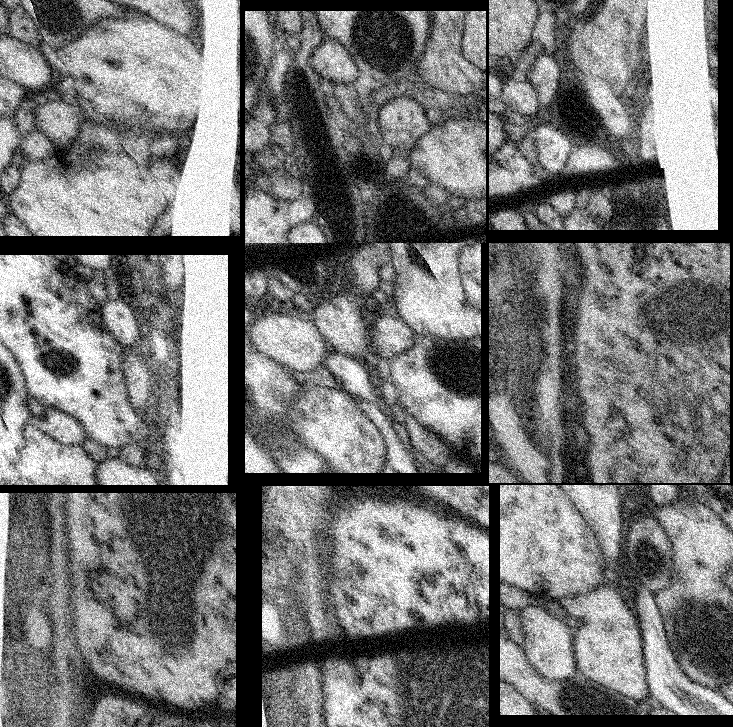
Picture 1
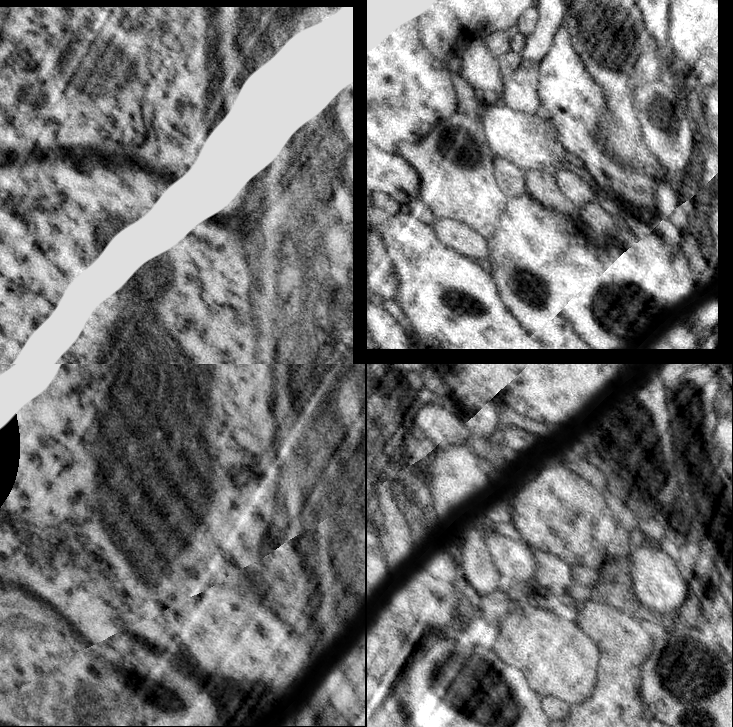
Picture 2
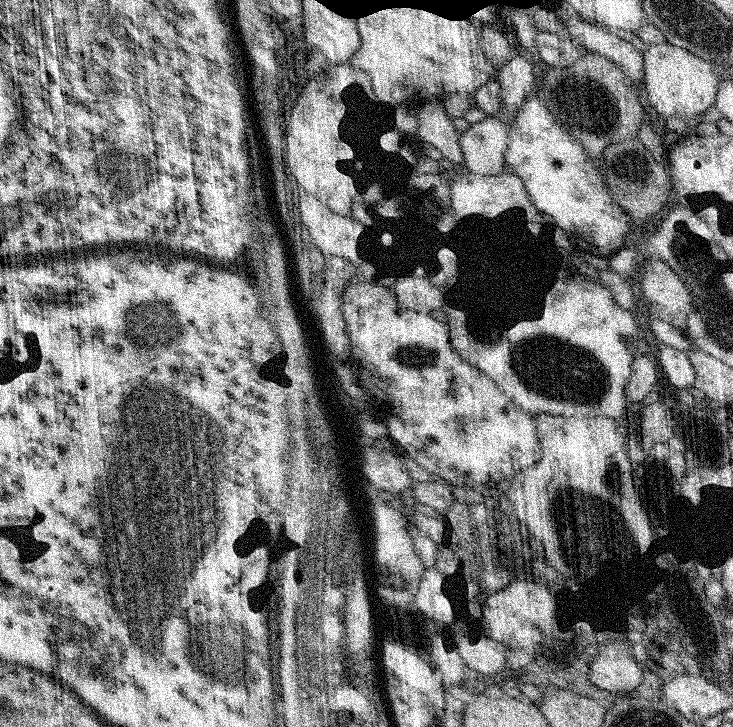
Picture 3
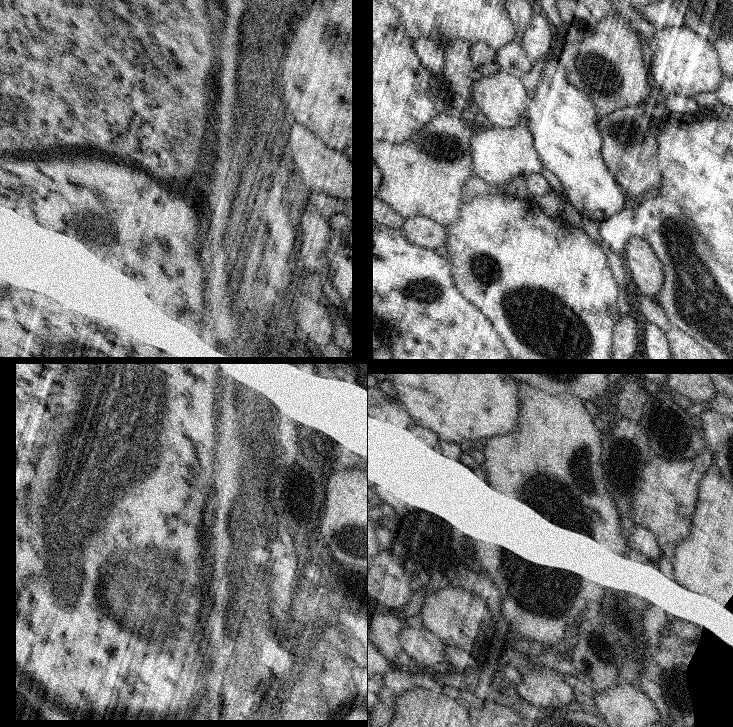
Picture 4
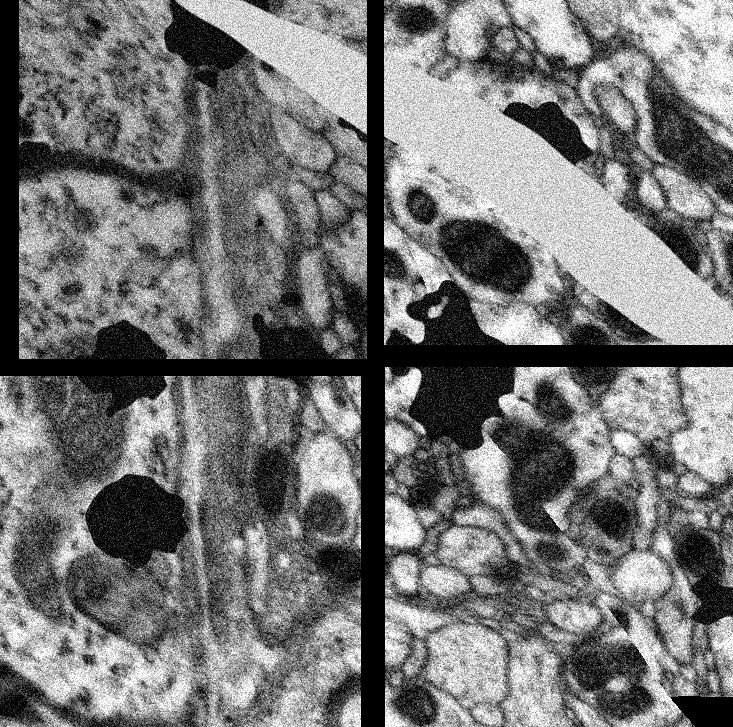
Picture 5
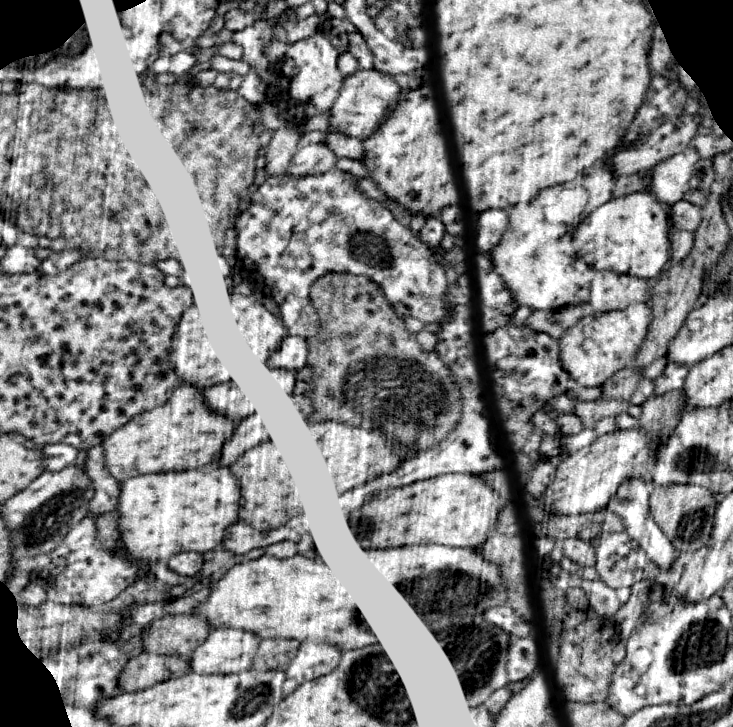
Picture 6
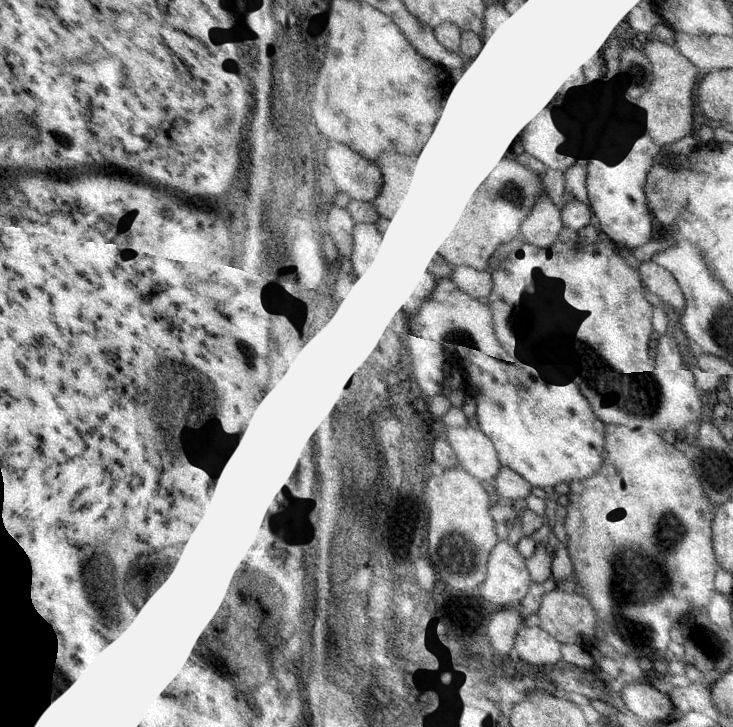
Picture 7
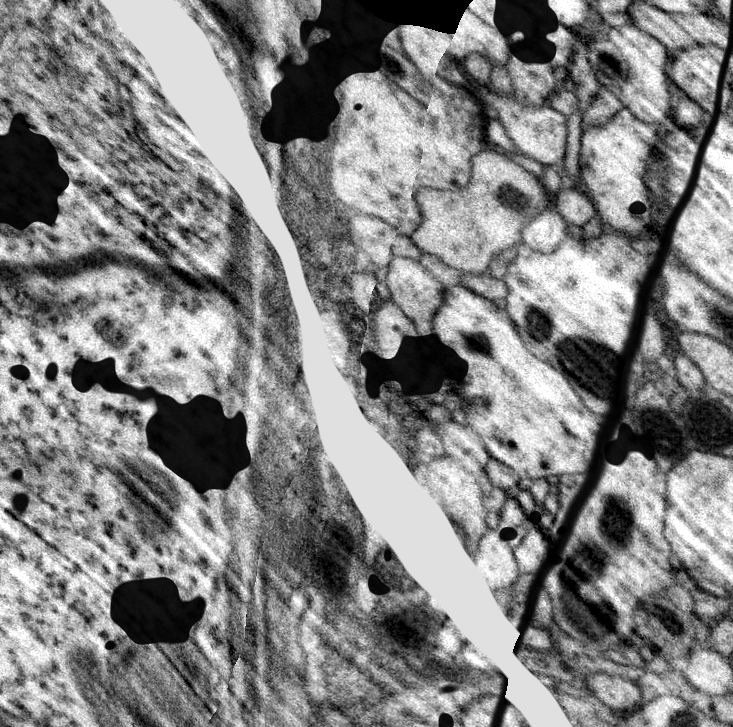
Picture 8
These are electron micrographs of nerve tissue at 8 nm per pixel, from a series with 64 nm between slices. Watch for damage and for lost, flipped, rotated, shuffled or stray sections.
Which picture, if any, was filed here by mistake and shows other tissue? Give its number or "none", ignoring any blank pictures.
6

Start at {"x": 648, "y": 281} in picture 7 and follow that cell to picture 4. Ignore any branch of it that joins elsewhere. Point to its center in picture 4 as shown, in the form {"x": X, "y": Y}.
{"x": 648, "y": 270}

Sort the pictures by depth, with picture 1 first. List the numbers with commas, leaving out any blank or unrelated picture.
1, 2, 3, 4, 5, 7, 8

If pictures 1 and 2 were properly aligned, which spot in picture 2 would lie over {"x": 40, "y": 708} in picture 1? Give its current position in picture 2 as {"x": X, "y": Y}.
{"x": 297, "y": 210}

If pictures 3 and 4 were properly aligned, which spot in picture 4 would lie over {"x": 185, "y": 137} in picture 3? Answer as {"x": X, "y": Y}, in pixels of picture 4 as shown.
{"x": 153, "y": 58}

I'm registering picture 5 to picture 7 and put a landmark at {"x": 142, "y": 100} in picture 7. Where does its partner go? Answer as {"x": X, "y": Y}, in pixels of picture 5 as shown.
{"x": 90, "y": 77}

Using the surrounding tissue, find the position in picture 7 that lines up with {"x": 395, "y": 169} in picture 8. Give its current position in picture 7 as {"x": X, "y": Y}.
{"x": 376, "y": 99}

